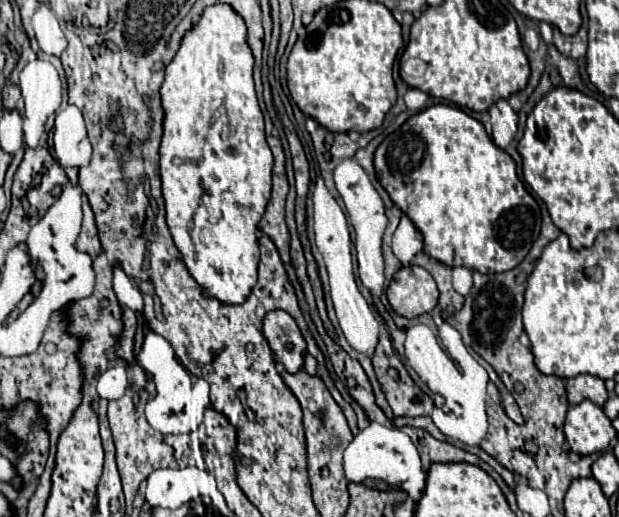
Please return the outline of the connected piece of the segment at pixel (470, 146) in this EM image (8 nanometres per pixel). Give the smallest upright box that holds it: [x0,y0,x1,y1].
[374,103,542,273]

